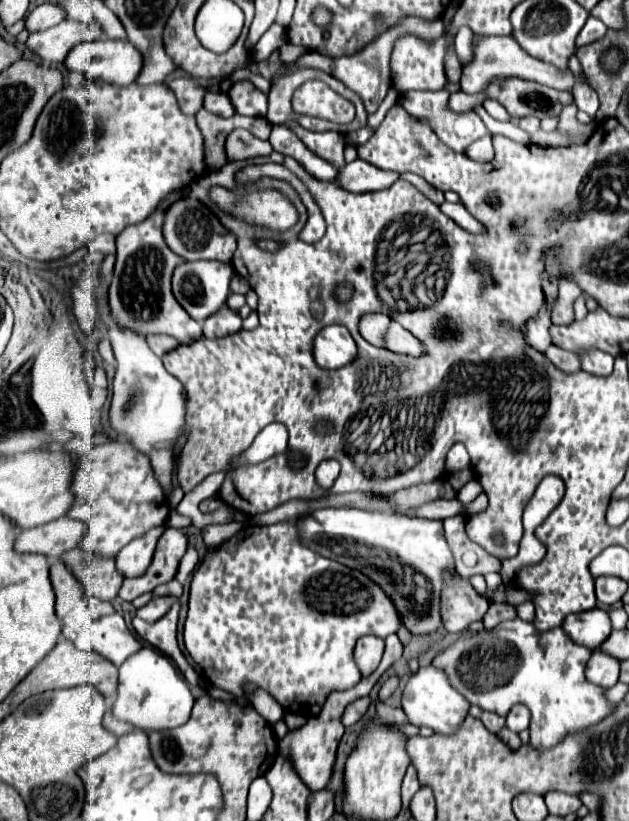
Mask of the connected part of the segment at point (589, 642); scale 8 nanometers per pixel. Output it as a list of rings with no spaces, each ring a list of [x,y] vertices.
[[[599,607],[583,613],[571,613],[563,619],[561,627],[567,637],[571,637],[571,641],[577,641],[589,649],[597,649],[611,633],[609,615]]]

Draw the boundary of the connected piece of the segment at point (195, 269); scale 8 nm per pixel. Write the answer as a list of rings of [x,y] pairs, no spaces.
[[[191,261],[181,263],[173,273],[173,295],[181,303],[181,307],[197,321],[203,323],[211,313],[219,311],[229,295],[229,281],[235,275],[231,263],[223,261]]]

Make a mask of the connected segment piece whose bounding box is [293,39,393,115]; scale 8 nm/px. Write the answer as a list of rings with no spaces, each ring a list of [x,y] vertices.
[[[389,39],[389,55],[375,55],[375,51],[363,51],[351,57],[341,57],[341,59],[331,59],[331,57],[323,57],[319,53],[305,53],[303,57],[299,57],[297,61],[293,61],[295,67],[299,69],[321,69],[329,75],[333,75],[335,79],[343,81],[351,91],[355,91],[369,115],[377,111],[377,107],[381,105],[381,101],[385,99],[389,87],[391,87],[391,65],[389,65],[389,57],[391,57],[391,47],[393,47],[393,39]]]

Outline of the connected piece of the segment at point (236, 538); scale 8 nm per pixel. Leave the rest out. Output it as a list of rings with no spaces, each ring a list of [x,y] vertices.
[[[275,523],[275,525],[263,525],[263,527],[261,525],[245,525],[231,539],[227,539],[225,543],[221,543],[213,551],[207,551],[203,561],[199,563],[199,567],[193,573],[191,593],[189,593],[189,615],[185,621],[185,647],[187,647],[189,655],[193,657],[193,661],[197,665],[201,665],[203,675],[215,687],[225,689],[227,693],[235,695],[239,701],[243,701],[243,689],[239,687],[239,681],[251,681],[253,685],[263,687],[267,693],[271,693],[281,703],[281,707],[285,711],[303,713],[303,717],[315,717],[321,711],[329,693],[351,689],[361,679],[361,675],[357,675],[359,669],[355,667],[355,661],[353,661],[355,641],[363,635],[375,635],[375,637],[385,639],[385,637],[397,633],[401,625],[403,625],[403,621],[395,609],[395,603],[389,599],[389,595],[375,581],[371,581],[361,571],[349,569],[341,563],[325,559],[325,557],[317,555],[315,551],[303,547],[297,539],[297,529],[291,523]]]

